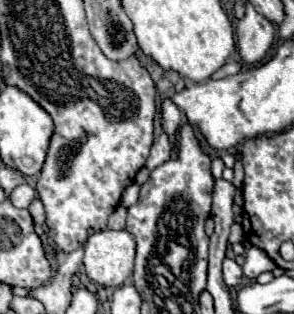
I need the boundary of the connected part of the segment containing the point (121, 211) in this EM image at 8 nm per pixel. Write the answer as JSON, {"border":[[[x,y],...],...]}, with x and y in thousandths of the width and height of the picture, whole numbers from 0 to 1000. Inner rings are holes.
{"border":[[[405,656],[378,688],[371,688],[371,726],[378,732],[418,732],[425,726],[425,694],[432,694],[432,669],[418,656]]]}

